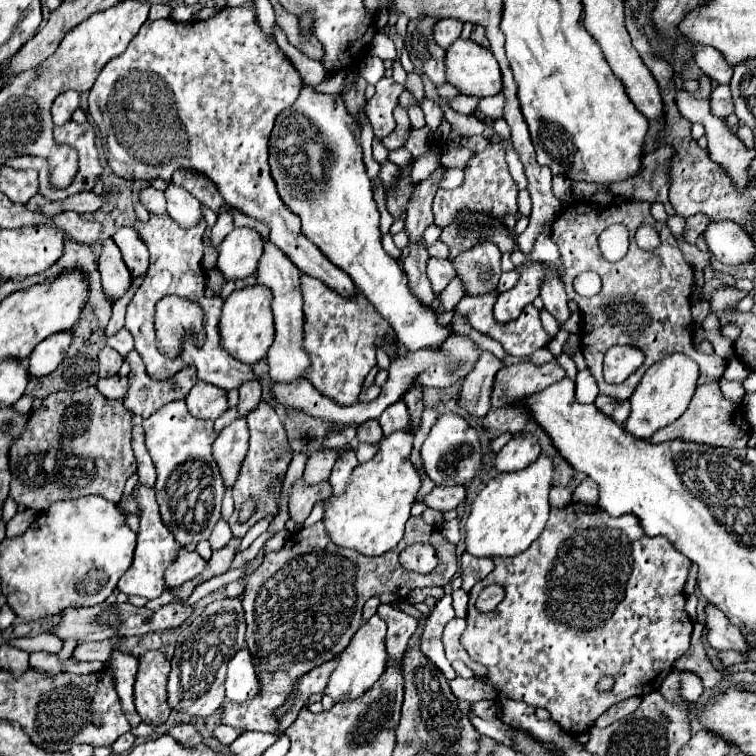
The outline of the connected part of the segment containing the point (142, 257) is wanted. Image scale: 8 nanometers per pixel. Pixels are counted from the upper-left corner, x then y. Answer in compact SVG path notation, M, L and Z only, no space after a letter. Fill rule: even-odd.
M131 226L131 228L119 228L113 236L115 244L119 246L121 254L123 254L123 260L129 268L129 272L135 276L143 274L147 270L147 264L149 264L149 250L145 246L145 242L141 242L141 236L137 234L137 230Z

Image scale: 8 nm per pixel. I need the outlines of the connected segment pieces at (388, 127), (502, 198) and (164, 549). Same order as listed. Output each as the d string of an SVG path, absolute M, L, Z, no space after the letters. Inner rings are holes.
M381 78L375 86L375 96L367 100L367 116L373 124L375 136L385 138L393 132L395 120L393 120L393 108L398 105L398 99L405 88L397 84L393 78Z
M489 146L483 152L475 154L467 168L465 168L465 182L455 188L455 190L437 190L435 200L433 200L433 214L435 214L435 224L439 228L447 226L449 222L455 220L457 210L469 208L469 210L485 210L491 212L497 218L503 218L507 212L515 214L517 212L517 184L511 178L505 162L505 152L499 146Z
M137 484L133 488L133 498L139 506L139 532L137 532L137 548L135 548L135 558L131 568L121 576L119 580L119 592L125 592L127 596L145 596L145 598L159 598L167 586L165 586L165 570L175 562L181 544L175 542L171 530L161 522L159 516L159 506L155 500L155 488Z

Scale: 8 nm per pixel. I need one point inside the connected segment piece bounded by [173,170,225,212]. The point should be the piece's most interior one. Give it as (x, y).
(205, 191)

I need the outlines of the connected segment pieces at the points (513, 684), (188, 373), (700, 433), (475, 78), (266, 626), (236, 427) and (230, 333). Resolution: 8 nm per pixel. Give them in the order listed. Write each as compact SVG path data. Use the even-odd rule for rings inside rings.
M569 504L565 508L559 510L551 510L549 520L545 530L541 532L541 536L521 554L513 556L513 558L493 558L495 568L491 574L487 574L487 578L483 578L481 582L477 582L473 586L473 590L469 592L469 614L467 614L467 630L461 636L461 644L467 650L467 654L471 656L471 660L481 662L487 668L487 678L493 682L493 686L497 690L501 690L505 696L509 696L511 700L521 700L527 702L535 708L545 708L551 714L551 720L555 724L559 724L567 734L581 734L587 732L595 720L611 706L615 706L617 702L631 698L631 696L643 696L649 694L653 690L659 690L661 682L665 680L665 676L673 670L673 662L683 656L689 650L689 642L691 642L691 618L685 612L685 594L683 594L683 586L687 580L687 572L691 562L677 552L677 548L663 536L657 538L649 538L639 524L639 518L631 516L631 514L623 514L621 518L611 518L609 514L605 514L605 510L597 508L597 506L585 506L585 504ZM489 584L501 584L505 590L505 598L497 604L495 610L491 612L479 612L475 606L477 594L489 586ZM603 676L611 676L615 680L611 690L601 692L597 688L599 680Z
M131 352L125 360L131 364L129 372L131 386L123 402L133 414L141 414L143 418L149 418L155 410L159 410L167 402L183 400L193 388L193 384L199 380L193 368L183 368L177 374L169 376L167 380L157 382L143 372L143 362L135 352Z
M705 382L699 384L687 410L669 426L657 430L651 438L651 442L659 444L665 440L691 440L697 444L709 444L709 446L723 446L723 448L745 448L747 440L749 440L749 424L743 416L743 408L741 404L735 404L731 400L727 400L717 382Z
M455 40L447 48L447 80L467 96L495 96L501 92L501 70L493 52L473 40Z
M411 516L405 524L405 536L399 546L381 556L363 556L357 550L341 548L329 542L323 520L309 528L303 526L297 534L291 534L285 540L285 546L279 552L265 554L261 566L245 576L245 640L261 680L261 694L245 704L225 702L221 718L223 724L245 730L279 732L279 722L271 716L273 710L285 702L297 678L347 648L353 634L361 626L363 604L371 596L381 598L381 602L405 600L415 588L447 586L455 572L455 546L449 544L443 534L429 526L421 516ZM413 542L431 544L437 550L439 564L433 572L419 574L399 564L399 552Z
M237 418L227 428L223 428L213 442L213 458L219 464L221 476L225 480L225 486L233 486L241 468L241 462L247 452L247 440L249 440L249 428L247 418Z
M245 286L241 290L233 290L225 298L219 328L221 328L221 344L225 346L225 350L229 350L233 354L235 360L253 366L263 356L267 356L267 350L271 348L271 344L275 340L269 290L265 290L263 286Z

